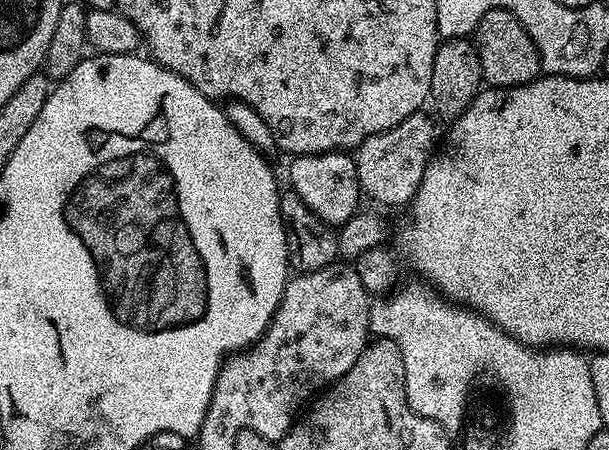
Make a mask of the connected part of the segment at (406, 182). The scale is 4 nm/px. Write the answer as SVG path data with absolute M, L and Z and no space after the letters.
M427 113L405 117L401 125L393 125L393 129L385 129L369 137L353 155L360 192L366 198L368 195L373 202L384 203L387 207L410 204L421 185L427 162L430 161L436 147L435 127Z

